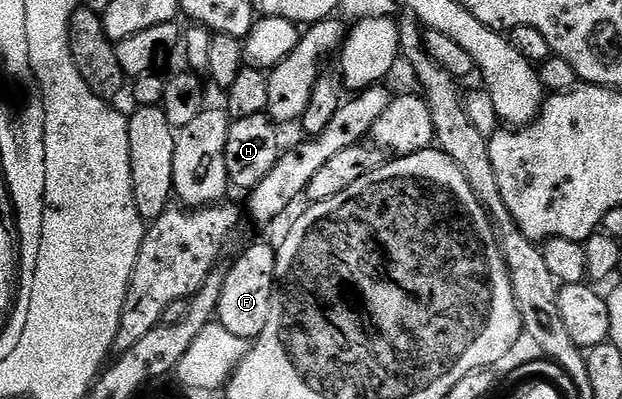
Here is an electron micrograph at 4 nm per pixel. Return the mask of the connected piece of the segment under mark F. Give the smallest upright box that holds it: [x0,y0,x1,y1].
[215,242,276,340]

